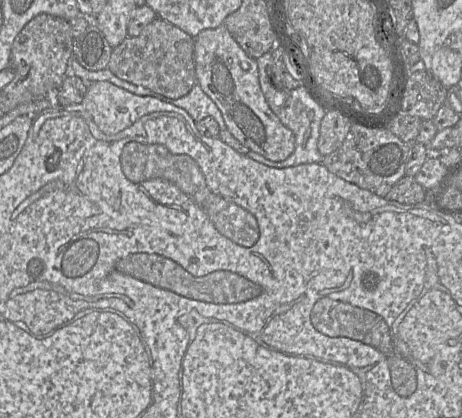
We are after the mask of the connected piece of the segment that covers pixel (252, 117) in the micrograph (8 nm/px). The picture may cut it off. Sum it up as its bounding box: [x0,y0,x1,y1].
[194,24,295,161]

